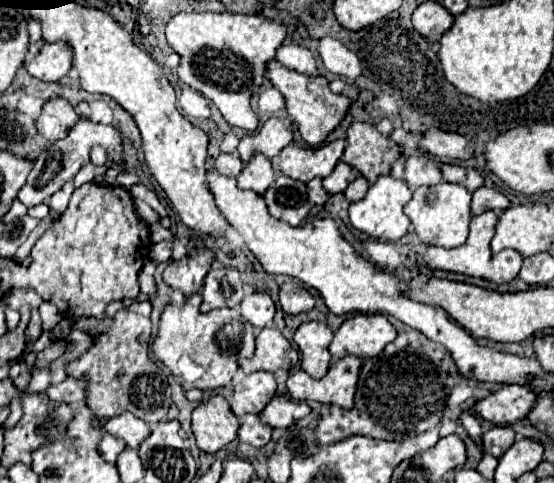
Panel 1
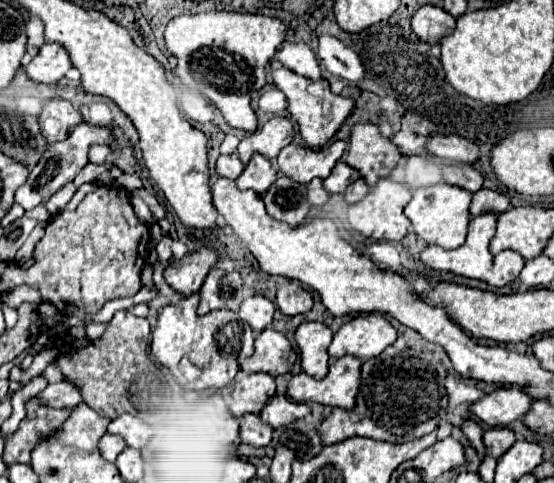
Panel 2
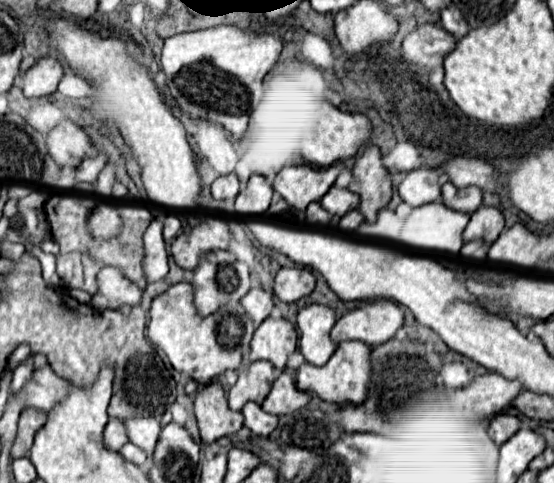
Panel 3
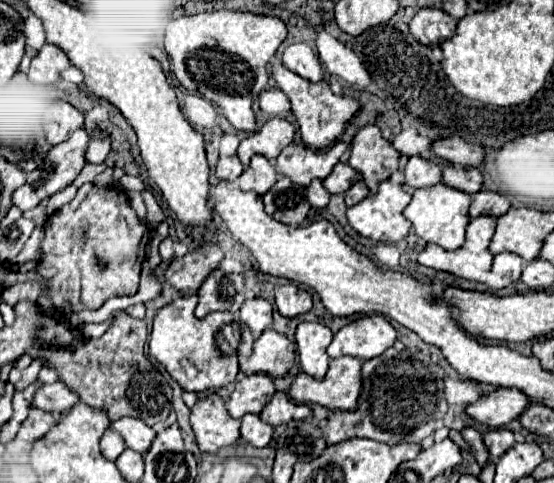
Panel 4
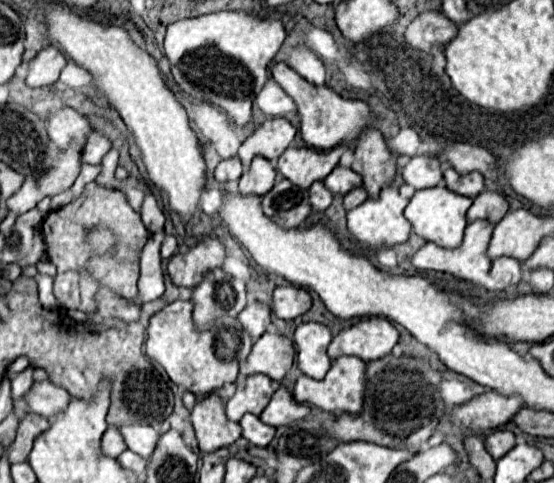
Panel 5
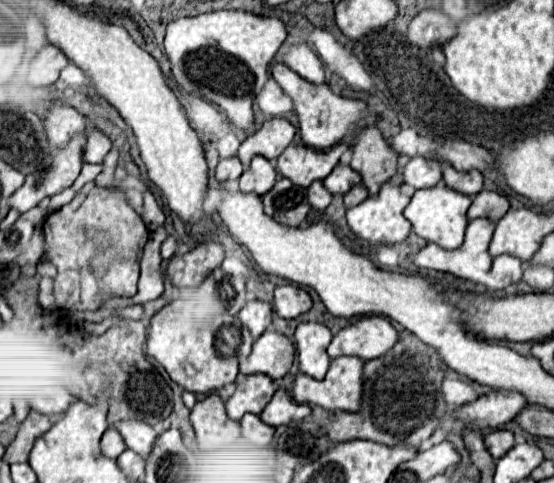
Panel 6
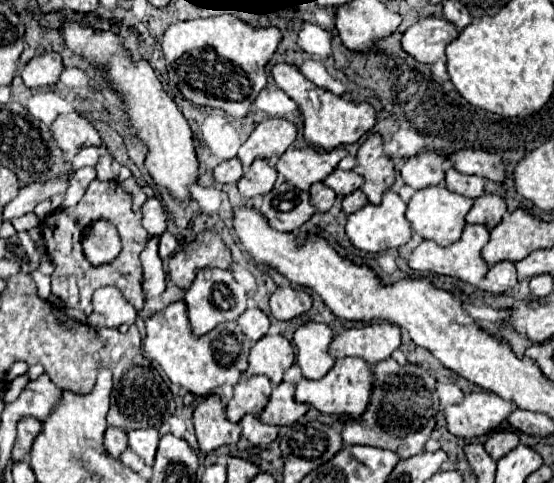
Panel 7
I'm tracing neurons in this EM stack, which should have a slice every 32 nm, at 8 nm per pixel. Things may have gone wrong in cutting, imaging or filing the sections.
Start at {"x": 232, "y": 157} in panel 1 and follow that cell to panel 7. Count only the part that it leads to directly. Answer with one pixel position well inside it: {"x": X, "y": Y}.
{"x": 227, "y": 173}

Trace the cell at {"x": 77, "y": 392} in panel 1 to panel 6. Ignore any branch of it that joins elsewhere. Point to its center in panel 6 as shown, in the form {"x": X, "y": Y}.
{"x": 51, "y": 400}

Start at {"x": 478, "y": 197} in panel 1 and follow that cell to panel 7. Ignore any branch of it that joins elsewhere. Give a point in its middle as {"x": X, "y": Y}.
{"x": 490, "y": 210}

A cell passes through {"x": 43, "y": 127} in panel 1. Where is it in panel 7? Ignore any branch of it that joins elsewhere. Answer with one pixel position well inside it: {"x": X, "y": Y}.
{"x": 73, "y": 133}

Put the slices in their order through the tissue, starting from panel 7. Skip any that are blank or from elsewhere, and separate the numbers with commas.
7, 3, 5, 6, 4, 2, 1

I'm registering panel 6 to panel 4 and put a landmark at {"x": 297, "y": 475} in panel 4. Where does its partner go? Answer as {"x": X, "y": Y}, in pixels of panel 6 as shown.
{"x": 297, "y": 475}

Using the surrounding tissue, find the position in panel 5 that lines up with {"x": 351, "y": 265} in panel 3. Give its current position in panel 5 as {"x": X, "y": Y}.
{"x": 347, "y": 286}

